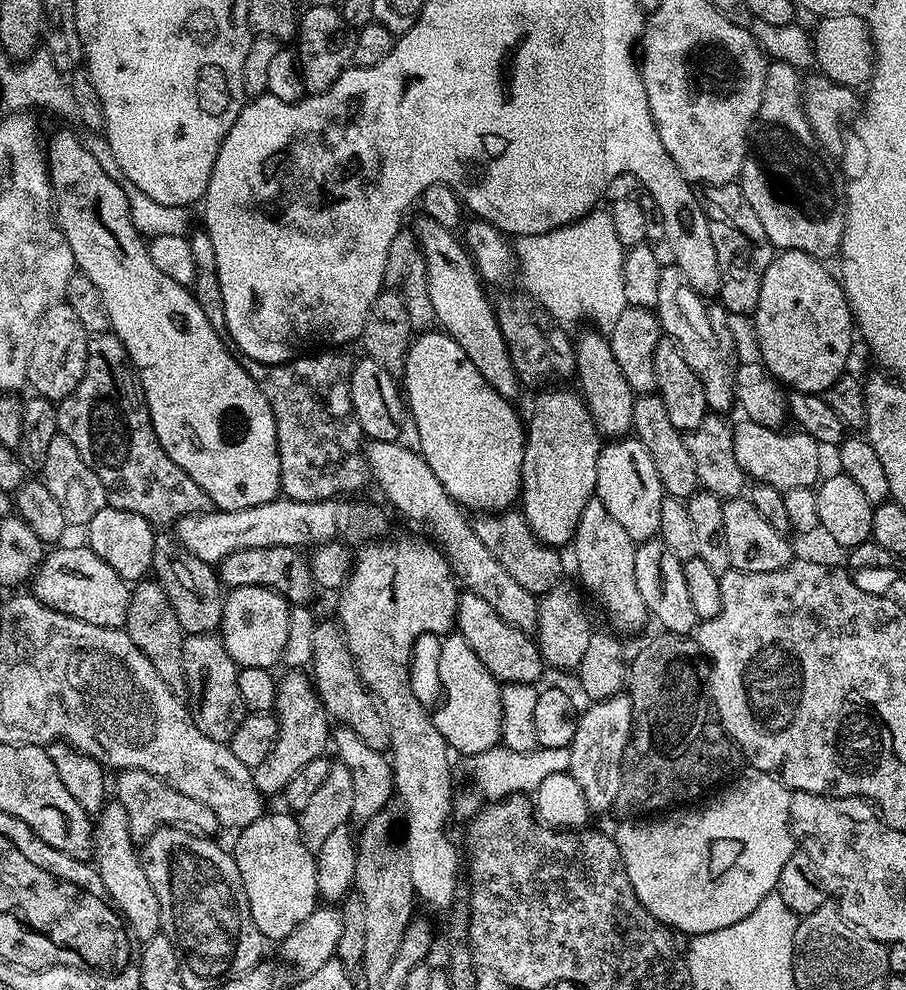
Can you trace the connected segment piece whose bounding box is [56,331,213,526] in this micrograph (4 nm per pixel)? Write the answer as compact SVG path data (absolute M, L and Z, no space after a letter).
M111 331L93 335L88 341L88 357L86 370L82 374L82 382L66 397L56 404L56 426L59 435L70 438L74 442L78 454L86 458L86 466L90 466L102 478L104 488L108 491L108 502L111 507L118 510L130 510L142 514L153 526L160 524L175 525L176 521L195 512L207 512L213 507L212 500L162 450L158 438L154 434L154 426L150 418L148 403L144 397L144 387L140 384L140 376L132 360L128 357L126 346Z

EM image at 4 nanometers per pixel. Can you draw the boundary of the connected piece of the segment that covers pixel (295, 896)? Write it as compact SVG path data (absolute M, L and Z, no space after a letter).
M272 812L258 817L250 826L239 829L234 847L238 874L242 874L242 886L246 890L246 902L250 906L250 918L254 918L254 926L263 934L265 941L279 942L285 940L310 914L318 907L320 891L318 890L318 874L314 853L302 842L300 821L295 815L284 812Z

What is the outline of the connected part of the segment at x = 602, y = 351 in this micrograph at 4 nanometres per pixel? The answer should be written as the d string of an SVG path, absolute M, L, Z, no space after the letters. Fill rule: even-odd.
M588 330L574 340L576 349L575 379L580 379L579 391L584 405L596 424L596 430L604 438L624 438L633 431L634 402L636 396L622 375L618 362L614 359L611 339L599 330Z

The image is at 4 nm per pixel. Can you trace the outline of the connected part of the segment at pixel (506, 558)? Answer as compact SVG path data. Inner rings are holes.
M505 510L491 514L480 514L475 517L474 529L478 538L482 538L486 550L502 562L502 567L522 590L533 594L543 594L561 583L560 575L564 572L564 560L551 544L544 544L530 530L523 511Z

